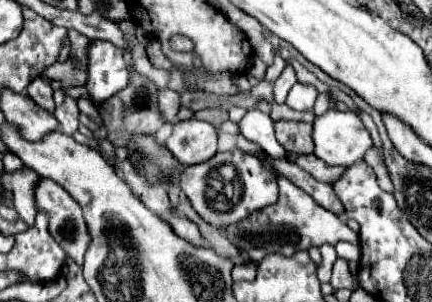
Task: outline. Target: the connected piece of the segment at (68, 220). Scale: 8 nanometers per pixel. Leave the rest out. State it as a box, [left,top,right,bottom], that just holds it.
[36,179,90,265]

